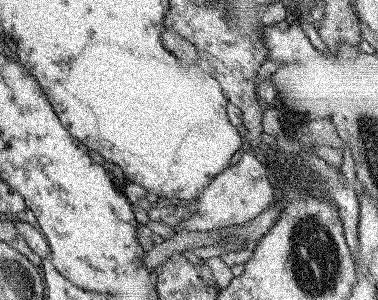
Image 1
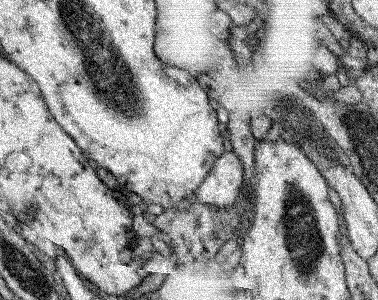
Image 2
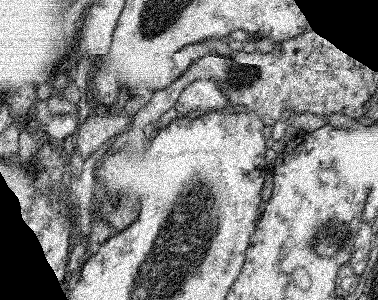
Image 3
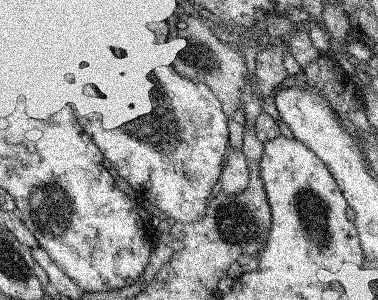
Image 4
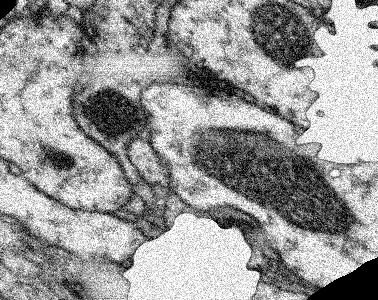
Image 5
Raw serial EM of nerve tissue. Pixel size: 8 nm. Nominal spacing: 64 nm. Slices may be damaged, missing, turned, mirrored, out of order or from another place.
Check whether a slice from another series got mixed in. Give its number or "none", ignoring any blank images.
none

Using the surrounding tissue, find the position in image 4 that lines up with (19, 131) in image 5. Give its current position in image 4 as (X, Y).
(328, 250)

